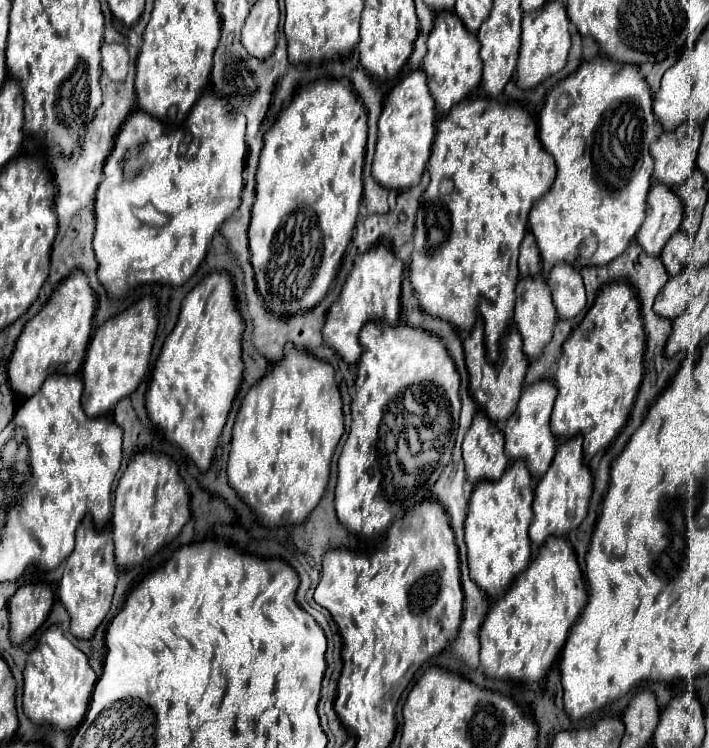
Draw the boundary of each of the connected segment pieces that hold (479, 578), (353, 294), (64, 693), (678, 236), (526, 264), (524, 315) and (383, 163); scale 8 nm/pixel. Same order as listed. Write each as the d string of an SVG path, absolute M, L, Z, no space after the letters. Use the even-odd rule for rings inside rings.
M525 459L513 461L507 471L503 473L503 479L499 483L479 483L471 495L467 519L465 519L465 545L467 545L467 559L469 559L469 573L471 579L487 591L491 599L503 595L511 581L527 569L527 563L531 561L531 543L529 543L529 523L531 523L531 503L533 503L533 479L527 469Z
M379 243L373 245L363 255L355 257L353 269L343 285L339 299L331 305L327 313L327 321L323 327L323 341L333 347L347 363L357 363L361 355L359 347L359 331L371 319L383 319L389 325L399 323L401 311L401 281L405 273L405 265L397 267L397 257L391 247Z
M51 625L37 641L37 647L27 655L23 669L23 709L35 723L51 723L67 731L81 723L87 713L91 691L97 683L89 659L79 651L65 635L59 625Z
M681 229L667 241L667 245L663 247L659 257L661 257L663 265L665 265L665 269L669 271L669 275L675 277L675 275L679 275L683 271L683 265L687 261L691 245L693 245L693 239Z
M527 231L521 249L519 249L519 271L521 275L535 275L541 271L541 259L539 259L539 247L535 243L535 235Z
M547 275L539 279L519 279L515 287L515 325L523 337L523 351L527 357L535 359L541 349L549 343L553 335L553 325L557 321L557 311L547 287Z
M415 69L393 87L383 103L373 159L373 177L377 183L387 189L409 189L421 181L435 139L435 117L437 111L427 87L427 75L423 75L423 69Z

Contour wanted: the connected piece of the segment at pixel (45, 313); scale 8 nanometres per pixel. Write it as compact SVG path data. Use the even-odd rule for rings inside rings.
M73 271L59 287L55 287L47 305L25 325L23 333L17 339L15 351L9 359L7 375L9 385L19 395L31 397L43 381L53 373L67 373L73 375L81 369L85 351L93 331L93 315L95 315L97 299L93 289L89 287L89 279L83 271Z

